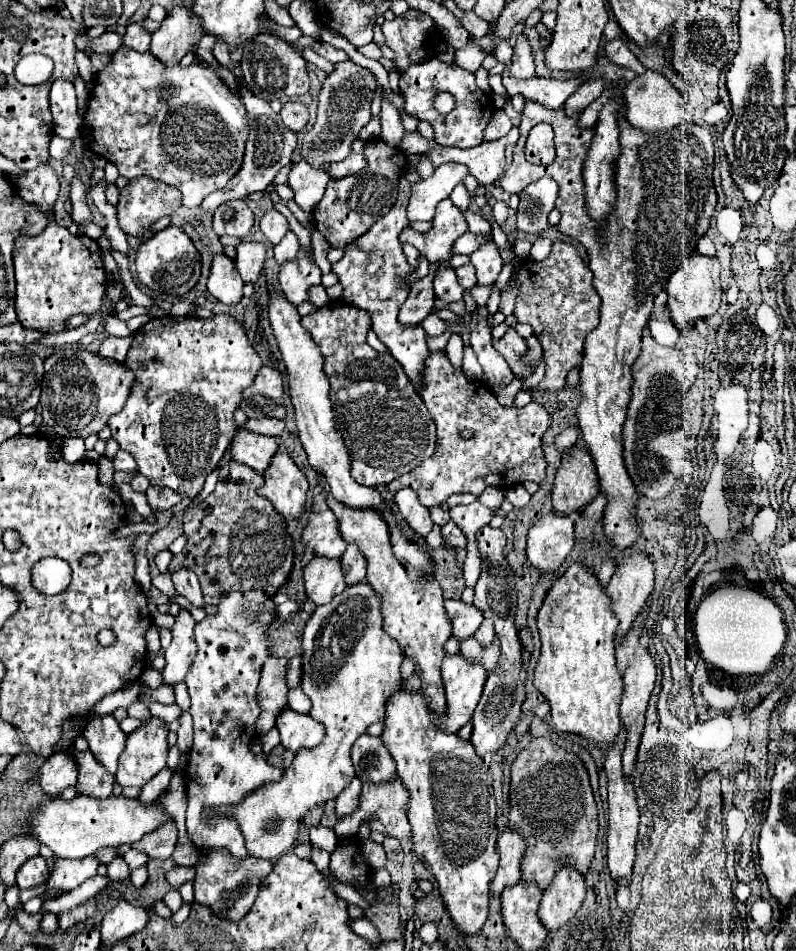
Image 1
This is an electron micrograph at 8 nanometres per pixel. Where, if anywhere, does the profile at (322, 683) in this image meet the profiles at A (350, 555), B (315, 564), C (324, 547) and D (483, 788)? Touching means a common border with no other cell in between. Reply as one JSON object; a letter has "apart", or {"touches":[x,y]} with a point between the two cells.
{"A":{"touches":[356,583]},"B":{"touches":[331,599]},"C":"apart","D":{"touches":[387,701]}}

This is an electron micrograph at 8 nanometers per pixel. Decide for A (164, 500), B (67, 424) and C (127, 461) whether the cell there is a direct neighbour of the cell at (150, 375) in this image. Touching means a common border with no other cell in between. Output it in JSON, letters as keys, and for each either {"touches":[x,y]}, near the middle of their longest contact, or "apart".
{"A":{"touches":[168,487]},"B":{"touches":[127,393]},"C":{"touches":[132,456]}}

